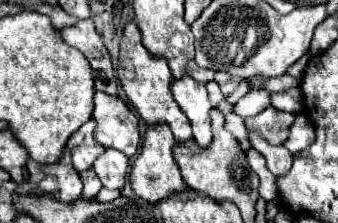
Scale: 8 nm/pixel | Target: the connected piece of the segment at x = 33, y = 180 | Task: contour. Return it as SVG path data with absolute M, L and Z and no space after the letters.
M64 149L62 157L54 165L40 165L36 161L28 161L28 185L22 185L18 193L24 195L42 195L52 193L60 201L76 201L82 193L82 179L74 165L70 163L70 151Z

